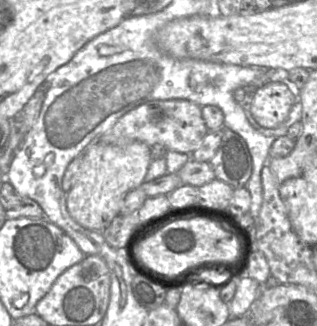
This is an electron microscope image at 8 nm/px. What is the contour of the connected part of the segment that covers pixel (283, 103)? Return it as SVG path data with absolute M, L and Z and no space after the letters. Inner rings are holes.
M286 81L267 82L257 88L251 114L260 126L274 129L287 119L297 99L299 92Z

